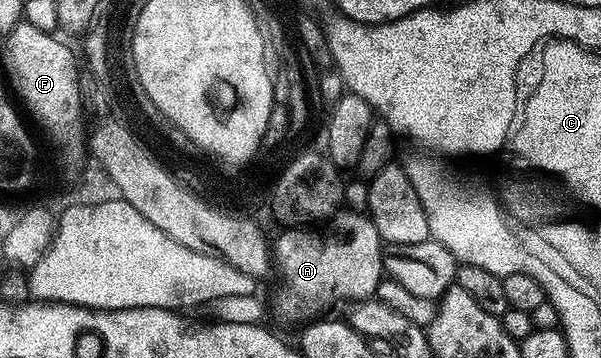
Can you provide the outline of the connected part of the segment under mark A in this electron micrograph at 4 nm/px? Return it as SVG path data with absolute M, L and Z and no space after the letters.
M350 211L336 212L330 222L331 229L324 233L310 233L307 227L291 227L288 233L273 241L273 265L279 268L279 277L283 282L275 293L275 309L291 321L310 322L318 318L334 301L354 303L375 297L375 289L384 280L383 254L385 243L379 238L377 227L370 216Z

